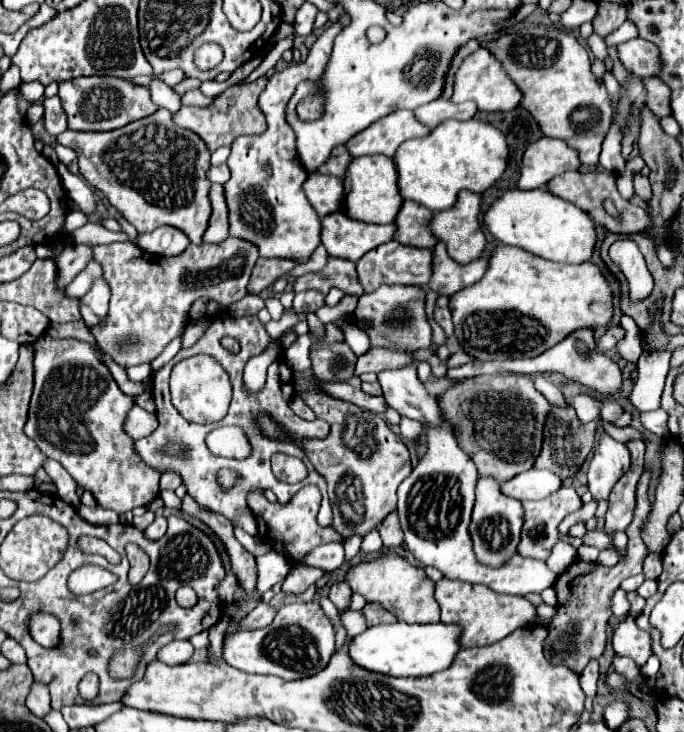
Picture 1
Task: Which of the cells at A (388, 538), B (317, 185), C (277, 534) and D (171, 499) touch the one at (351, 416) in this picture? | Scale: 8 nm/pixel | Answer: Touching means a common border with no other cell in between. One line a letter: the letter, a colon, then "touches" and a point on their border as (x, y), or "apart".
A: touches (385, 518)
B: apart
C: touches (336, 532)
D: apart

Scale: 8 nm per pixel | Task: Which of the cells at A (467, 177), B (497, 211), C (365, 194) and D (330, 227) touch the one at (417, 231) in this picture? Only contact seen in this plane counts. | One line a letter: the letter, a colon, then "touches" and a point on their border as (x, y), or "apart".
A: touches (420, 204)
B: apart
C: touches (398, 211)
D: touches (395, 231)

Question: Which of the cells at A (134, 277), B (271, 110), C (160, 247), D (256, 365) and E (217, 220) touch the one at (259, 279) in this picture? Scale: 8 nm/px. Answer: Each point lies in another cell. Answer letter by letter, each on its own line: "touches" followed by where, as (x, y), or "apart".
A: touches (251, 274)
B: touches (280, 257)
C: apart
D: apart
E: apart

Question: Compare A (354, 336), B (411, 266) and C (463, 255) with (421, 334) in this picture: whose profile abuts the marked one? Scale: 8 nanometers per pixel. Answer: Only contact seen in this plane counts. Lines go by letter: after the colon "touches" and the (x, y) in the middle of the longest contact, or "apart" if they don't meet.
A: touches (361, 330)
B: touches (395, 284)
C: apart

